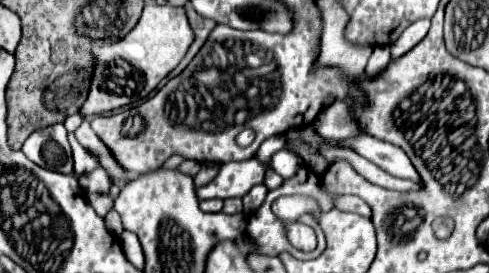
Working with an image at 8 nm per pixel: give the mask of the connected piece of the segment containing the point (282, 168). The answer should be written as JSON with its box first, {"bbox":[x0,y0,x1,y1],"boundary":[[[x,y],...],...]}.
{"bbox":[270,149,302,179],"boundary":[[[286,149],[278,151],[270,161],[271,168],[278,173],[282,179],[288,179],[288,177],[296,175],[296,171],[298,171],[300,165],[302,165],[302,161],[300,161],[296,155],[292,155],[290,151],[286,151]]]}

